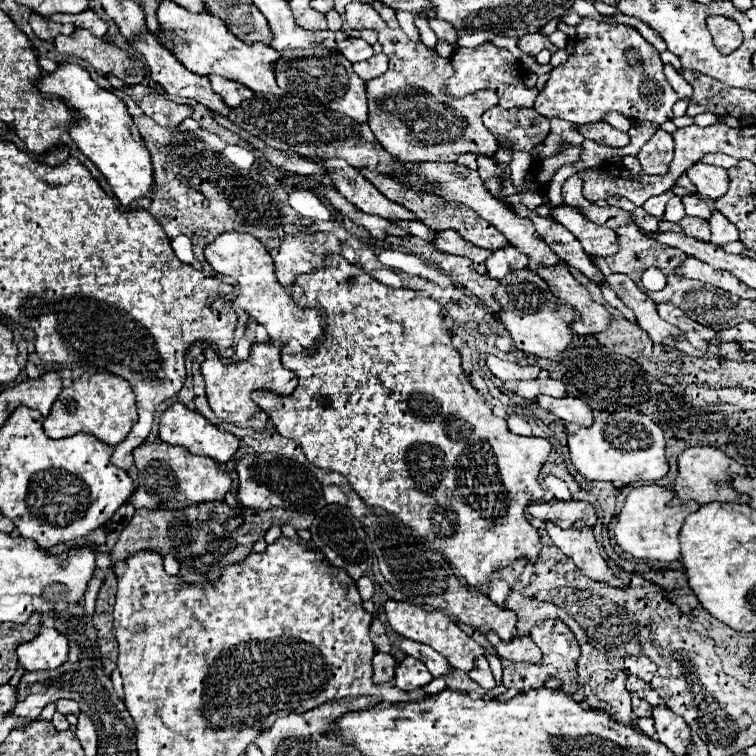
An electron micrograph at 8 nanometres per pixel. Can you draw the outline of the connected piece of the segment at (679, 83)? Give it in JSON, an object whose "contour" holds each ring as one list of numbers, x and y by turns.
{"contour":[[665,64,665,66,663,66,663,72,665,72,669,84,673,86,673,90,675,90,681,98,687,98,687,96,693,94,693,88,685,82,685,78,683,78,671,64]]}

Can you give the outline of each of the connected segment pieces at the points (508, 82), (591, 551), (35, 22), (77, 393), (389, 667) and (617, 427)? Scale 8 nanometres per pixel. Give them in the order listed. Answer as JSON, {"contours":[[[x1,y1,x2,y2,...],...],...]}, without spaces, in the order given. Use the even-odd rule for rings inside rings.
{"contours":[[[489,42,479,48,457,48,455,54,451,56,451,64,455,68,455,74,445,82,447,94,457,98,457,96,467,96,481,88,487,88,499,96,501,108,533,108,533,102,535,102,539,90,527,88,523,84,523,72,509,50,497,48]],[[547,522,547,534,553,540,553,544,569,556,575,566,591,580,603,582,607,586,623,586,621,580,611,572,611,568,605,564,597,542,593,538,593,530,585,522,575,522,571,528,563,530,551,522]],[[31,14,29,24,31,24,35,36,41,38,41,40,45,40,45,42,53,42,55,36,59,36,59,34,71,34,75,30,73,24,55,24,55,22,39,16,39,14]],[[99,372,93,376,83,374,71,386,63,388,51,408,51,414,43,422,43,430,49,438,67,438,77,432,85,432,109,446,117,446,129,434,135,418,135,394,123,378,109,372]],[[377,652,373,656,373,682,375,684,383,684,383,682,391,682,393,674,395,674,395,658,391,654,383,654]],[[613,412,603,422,593,422,589,428,567,424,567,442,573,466,587,480,609,480,627,486,639,480,655,482,669,470,663,430,649,416,639,412]]]}

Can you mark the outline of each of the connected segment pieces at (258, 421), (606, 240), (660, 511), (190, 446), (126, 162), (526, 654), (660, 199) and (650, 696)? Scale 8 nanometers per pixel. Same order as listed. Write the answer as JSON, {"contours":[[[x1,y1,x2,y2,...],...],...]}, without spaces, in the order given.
{"contours":[[[253,344,253,350,247,360,237,364,223,364,215,350,205,350,205,362,201,364,201,374,205,380,205,394,209,400,211,410,217,418,231,422,239,428,247,430,263,430,267,416,259,410,259,406,251,400,251,392,255,390,269,390,281,396,287,396,297,386,297,376,291,370,285,370,281,366,279,356,279,344]],[[555,206,551,208,551,218,563,224,583,246,589,256,611,256,617,252,619,238,611,228,597,226,587,220,581,212,575,212,571,206]],[[639,486,633,488,631,494,625,500,625,506,619,514,619,522,615,526,615,540,621,546,623,552,631,554,637,560,659,560,659,562,671,562,679,558,679,530,685,518,699,508,697,502,689,500,677,506,671,506,673,490,663,486]],[[175,402,173,406,169,406,163,414,161,414,161,422,159,422,159,438,171,446,183,446,187,448,191,454,195,456,207,456,213,458,217,464,227,464,229,460,235,458,235,452,239,448,239,438,217,428,215,424,211,424,207,418,203,418,199,412,189,410,187,406]],[[77,64,59,66,53,74,47,74,37,84,41,92,59,96,67,102,69,108,77,112,77,124,69,134,79,150,101,170,123,206,129,206,131,202,153,194,155,178,151,168,151,156,121,98,117,98,111,90,101,88,89,76,89,72]],[[487,632,487,640,493,644,499,658,505,658,511,662,531,662,531,664,541,660,541,650,529,636,513,638,511,642,503,642,503,640,497,640,495,632]],[[669,190,669,192,665,192,665,194,659,194,659,196,653,196,653,198,649,198,645,204,643,204,643,208,649,212,649,214,653,214,657,220,661,220,663,218,663,210,665,210,665,204,669,202,669,198,673,196,673,192]],[[629,676,629,678,627,678,627,690,629,690,631,694,635,694,637,698,643,698,645,702,649,702,653,708,661,704,661,698,659,698,659,694,651,688,651,684,649,684,649,682,643,682,643,680,635,678,635,676]]]}

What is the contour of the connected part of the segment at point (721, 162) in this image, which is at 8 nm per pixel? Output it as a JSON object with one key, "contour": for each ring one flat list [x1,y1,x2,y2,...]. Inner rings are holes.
{"contour":[[707,154,701,158,701,162,705,164,713,164,713,166,721,166,721,168,731,168,737,164,737,158,731,158,727,154]]}

